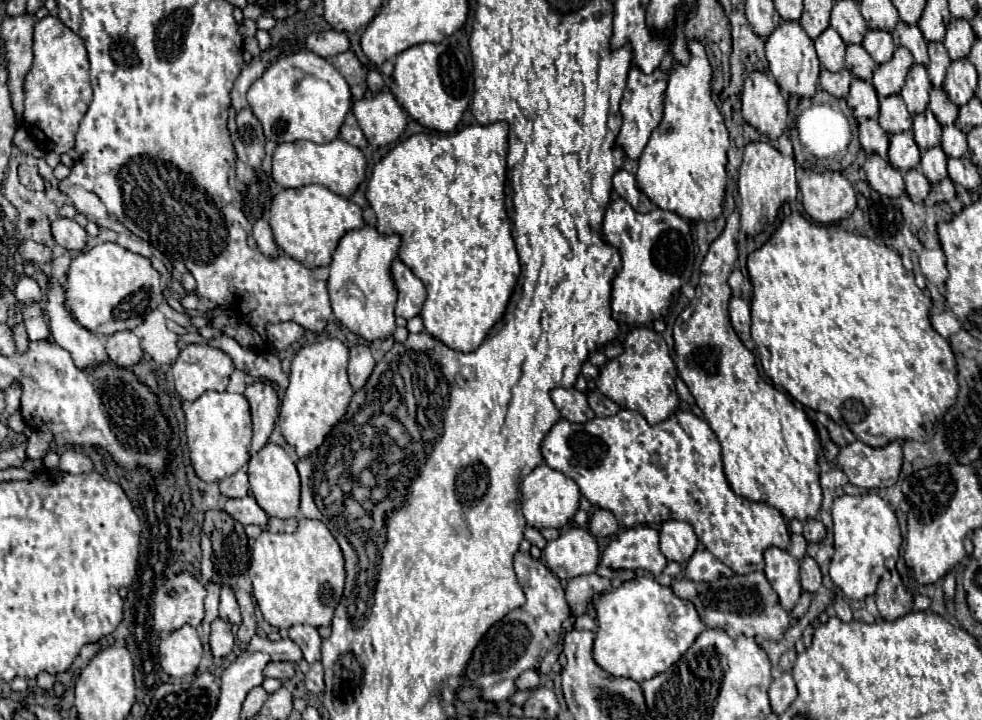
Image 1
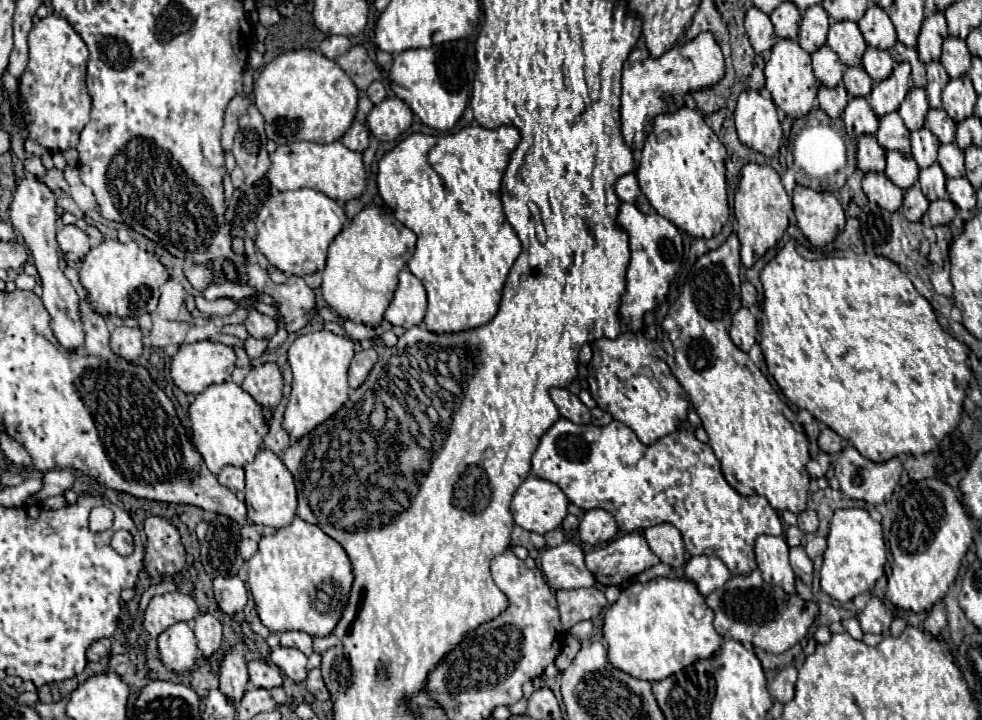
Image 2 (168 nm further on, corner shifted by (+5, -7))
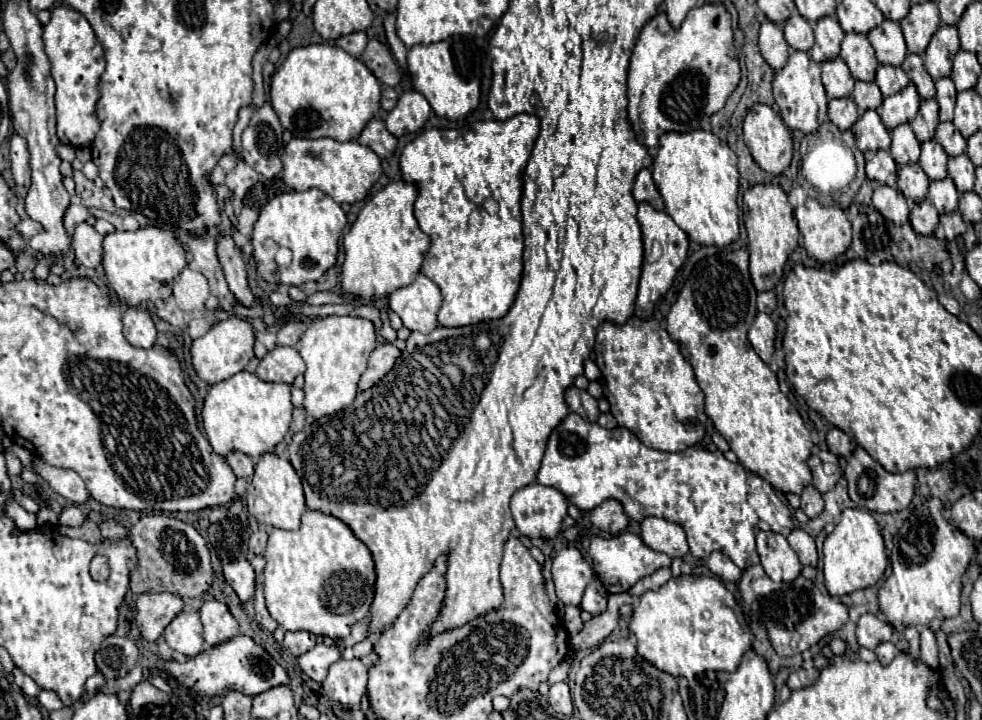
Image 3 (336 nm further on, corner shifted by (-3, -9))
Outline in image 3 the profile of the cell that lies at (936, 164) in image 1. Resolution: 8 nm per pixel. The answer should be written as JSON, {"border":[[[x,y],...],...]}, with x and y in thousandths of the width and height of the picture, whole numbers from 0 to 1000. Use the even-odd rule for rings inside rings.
{"border":[[[962,246],[958,251],[948,251],[944,276],[952,285],[952,290],[956,296],[970,296],[970,293],[975,293],[977,265],[970,257],[970,249],[968,246]]]}

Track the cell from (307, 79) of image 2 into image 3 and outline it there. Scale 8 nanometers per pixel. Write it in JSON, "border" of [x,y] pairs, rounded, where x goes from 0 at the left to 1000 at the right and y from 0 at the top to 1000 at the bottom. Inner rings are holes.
{"border":[[[323,60],[298,68],[276,113],[276,146],[298,190],[364,193],[388,151],[388,115],[378,96],[343,63]]]}

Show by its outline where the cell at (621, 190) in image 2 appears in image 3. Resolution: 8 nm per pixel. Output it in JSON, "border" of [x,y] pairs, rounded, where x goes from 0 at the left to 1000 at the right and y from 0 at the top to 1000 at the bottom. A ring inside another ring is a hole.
{"border":[[[653,235],[649,240],[649,249],[647,249],[647,260],[645,260],[645,274],[653,282],[661,282],[665,285],[669,293],[675,293],[675,274],[663,246],[663,238],[661,235]]]}

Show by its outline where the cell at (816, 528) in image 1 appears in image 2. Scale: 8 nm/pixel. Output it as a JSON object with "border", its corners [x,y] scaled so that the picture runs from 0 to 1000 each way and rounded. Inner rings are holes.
{"border":[[[820,707],[820,710],[818,710],[818,713],[814,713],[812,718],[814,718],[814,735],[816,735],[818,740],[830,740],[830,738],[832,738],[834,724],[832,724],[830,710]]]}

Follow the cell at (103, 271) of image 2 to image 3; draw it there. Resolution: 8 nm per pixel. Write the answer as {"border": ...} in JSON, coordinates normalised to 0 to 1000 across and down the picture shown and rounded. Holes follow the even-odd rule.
{"border":[[[156,313],[142,315],[140,321],[117,321],[105,335],[105,371],[111,399],[129,424],[142,424],[146,418],[162,418],[174,410],[176,388],[190,368],[188,346],[180,335],[176,321],[168,321]]]}

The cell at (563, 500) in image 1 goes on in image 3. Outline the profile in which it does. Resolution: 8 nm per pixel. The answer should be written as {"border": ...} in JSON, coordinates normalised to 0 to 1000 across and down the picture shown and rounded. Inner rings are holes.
{"border":[[[541,671],[520,690],[520,710],[531,743],[565,749],[577,715],[577,693],[563,676]]]}

